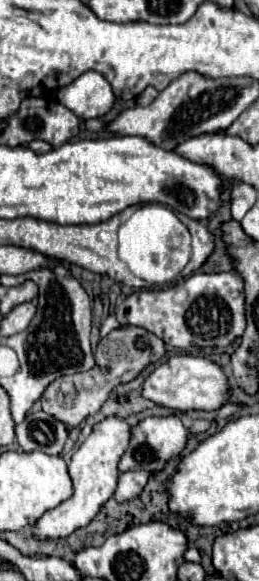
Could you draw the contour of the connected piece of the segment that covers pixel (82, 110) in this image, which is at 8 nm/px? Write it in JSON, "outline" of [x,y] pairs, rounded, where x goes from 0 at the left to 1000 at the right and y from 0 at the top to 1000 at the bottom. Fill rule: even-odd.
{"outline":[[[328,124],[297,138],[282,138],[282,145],[228,151],[220,172],[305,203],[344,207],[413,196],[444,176],[444,165],[405,131],[390,131],[382,124]]]}

